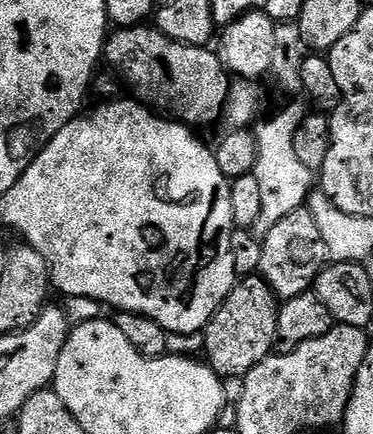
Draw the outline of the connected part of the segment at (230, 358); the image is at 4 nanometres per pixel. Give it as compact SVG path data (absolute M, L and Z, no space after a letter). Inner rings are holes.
M246 275L235 280L232 291L204 330L204 357L219 377L241 379L248 371L252 371L252 367L256 367L275 352L279 308L280 299L261 275Z

